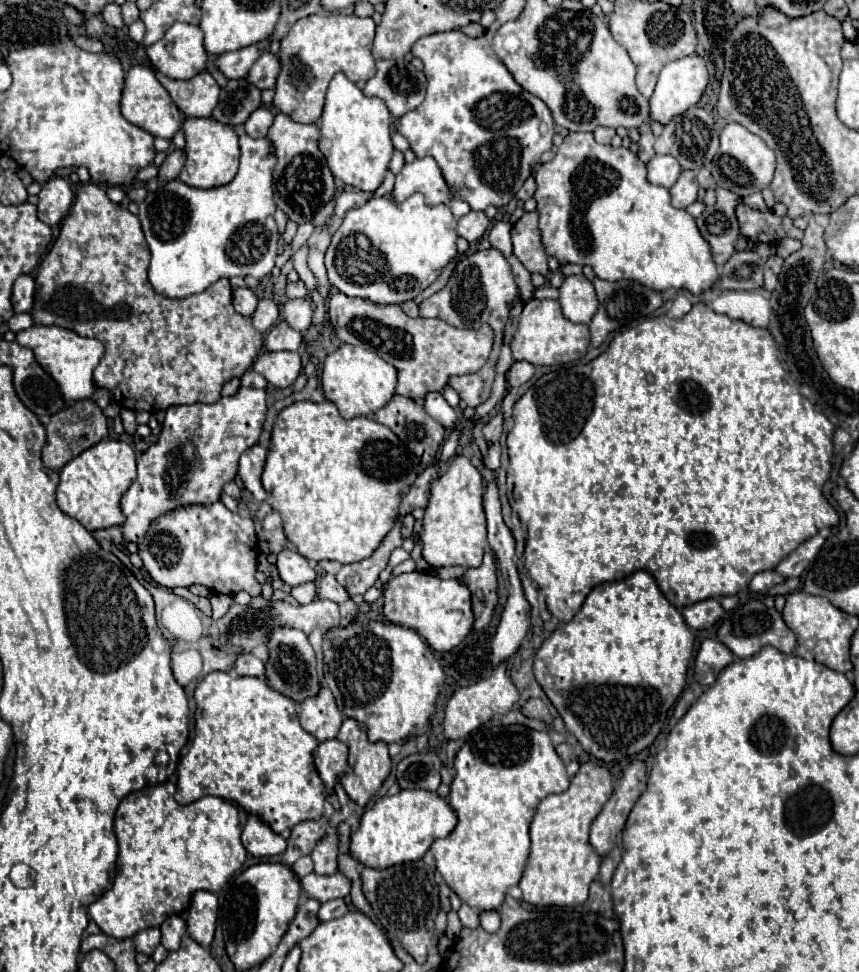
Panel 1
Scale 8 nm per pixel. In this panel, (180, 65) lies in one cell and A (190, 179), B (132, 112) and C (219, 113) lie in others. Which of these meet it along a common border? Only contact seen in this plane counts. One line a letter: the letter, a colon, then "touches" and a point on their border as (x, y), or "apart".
A: apart
B: touches (151, 65)
C: apart

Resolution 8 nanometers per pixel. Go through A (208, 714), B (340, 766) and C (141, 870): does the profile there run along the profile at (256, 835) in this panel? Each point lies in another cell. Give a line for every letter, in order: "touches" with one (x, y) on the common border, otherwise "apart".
A: touches (267, 823)
B: apart
C: touches (242, 841)

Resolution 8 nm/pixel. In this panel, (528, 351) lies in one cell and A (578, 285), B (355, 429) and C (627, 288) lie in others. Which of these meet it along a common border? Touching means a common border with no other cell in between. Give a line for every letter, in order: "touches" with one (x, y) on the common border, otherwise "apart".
A: touches (566, 317)
B: apart
C: touches (589, 334)

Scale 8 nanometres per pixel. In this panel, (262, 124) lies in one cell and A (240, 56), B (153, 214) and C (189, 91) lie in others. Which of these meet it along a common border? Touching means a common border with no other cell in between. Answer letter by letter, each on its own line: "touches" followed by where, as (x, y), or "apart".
A: apart
B: touches (255, 137)
C: apart

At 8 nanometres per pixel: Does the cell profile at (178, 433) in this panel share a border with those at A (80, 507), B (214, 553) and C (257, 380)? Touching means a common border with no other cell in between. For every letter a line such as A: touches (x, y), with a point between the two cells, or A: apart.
A: touches (127, 489)
B: touches (173, 509)
C: touches (254, 387)

